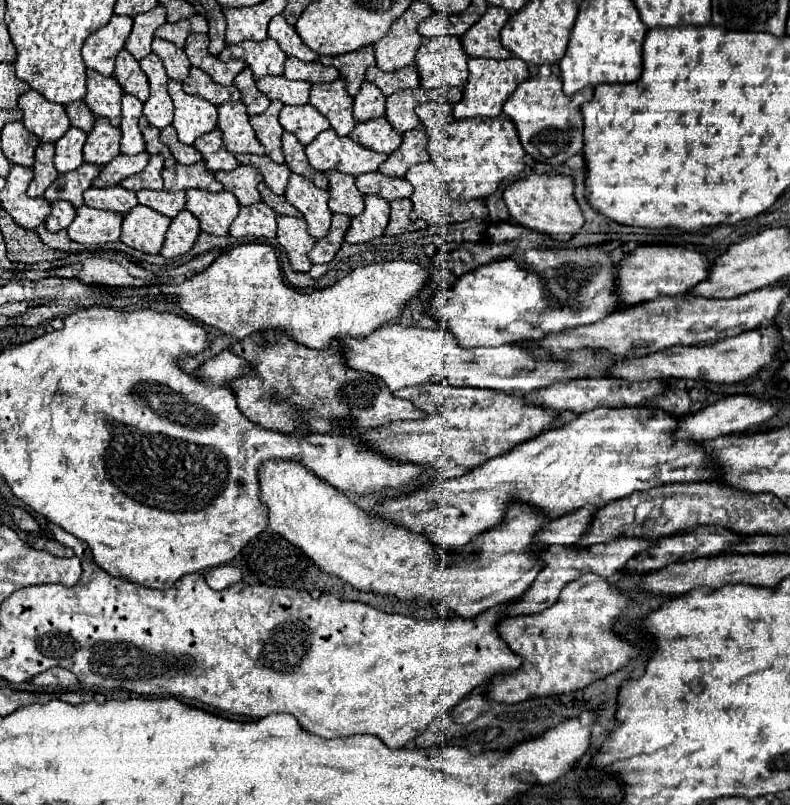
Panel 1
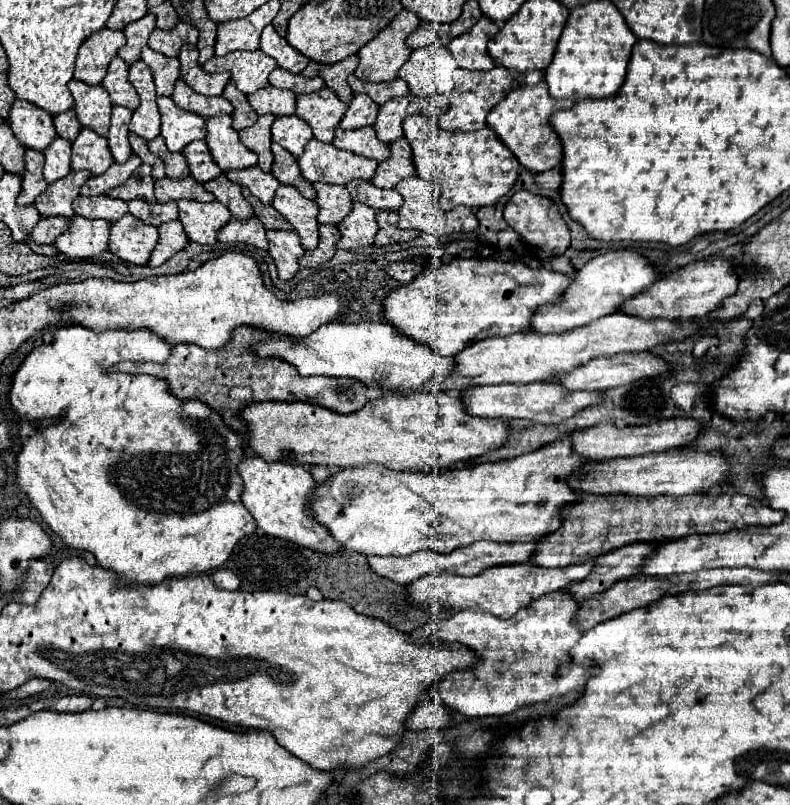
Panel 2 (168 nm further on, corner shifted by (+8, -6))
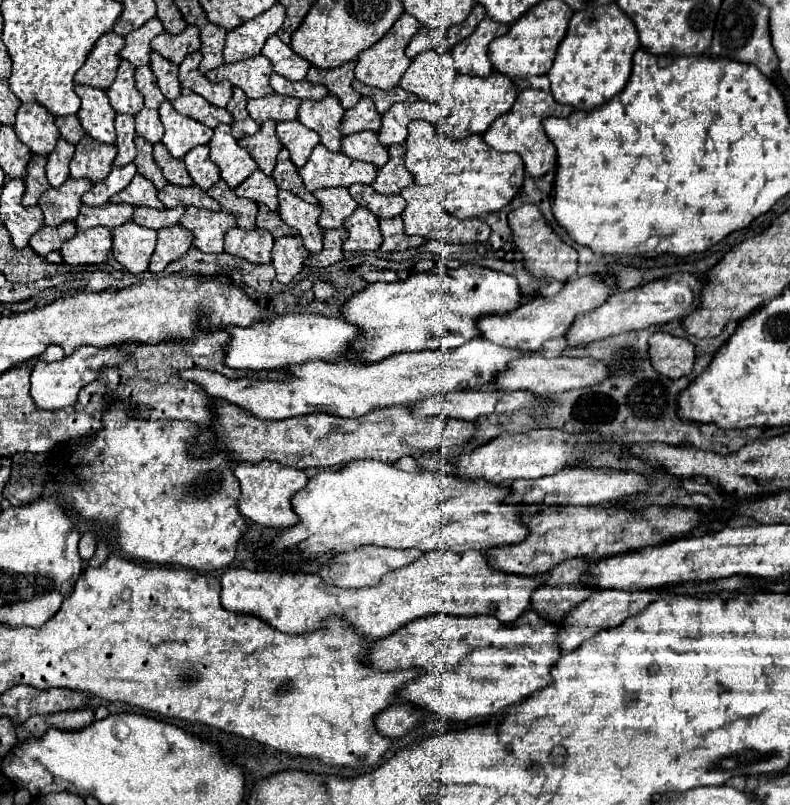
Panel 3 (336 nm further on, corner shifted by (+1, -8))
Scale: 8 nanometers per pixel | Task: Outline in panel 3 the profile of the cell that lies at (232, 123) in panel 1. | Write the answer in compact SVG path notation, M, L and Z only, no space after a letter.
M221 124L215 128L215 136L209 142L211 148L211 160L219 166L221 178L227 182L229 188L237 188L245 178L249 178L257 164L249 156L245 148L237 144L237 140L231 136L231 126Z

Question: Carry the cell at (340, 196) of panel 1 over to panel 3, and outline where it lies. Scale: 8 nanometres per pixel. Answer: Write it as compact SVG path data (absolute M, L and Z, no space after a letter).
M321 188L315 190L313 196L319 200L319 206L323 210L319 216L319 226L323 230L341 228L345 218L351 216L357 208L357 202L351 198L347 188Z

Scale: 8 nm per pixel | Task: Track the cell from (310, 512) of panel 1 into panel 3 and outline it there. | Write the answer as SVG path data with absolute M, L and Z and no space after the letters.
M263 460L259 464L237 464L233 474L241 486L237 508L245 518L257 522L259 526L269 526L269 528L289 528L299 522L291 508L291 496L303 490L307 484L307 476L303 470L295 470L289 466L281 466L279 462Z

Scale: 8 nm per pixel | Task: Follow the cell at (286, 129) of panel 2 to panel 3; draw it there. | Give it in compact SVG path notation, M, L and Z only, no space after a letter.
M299 120L279 122L277 124L277 136L279 136L281 144L289 150L291 162L297 168L301 168L309 160L313 148L319 144L319 136L313 130L305 128Z

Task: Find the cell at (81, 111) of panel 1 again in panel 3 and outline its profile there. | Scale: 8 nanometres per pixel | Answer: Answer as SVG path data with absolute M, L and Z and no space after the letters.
M63 116L63 118L55 118L55 124L61 132L61 138L67 140L69 144L77 144L83 136L85 136L85 130L81 128L77 116Z

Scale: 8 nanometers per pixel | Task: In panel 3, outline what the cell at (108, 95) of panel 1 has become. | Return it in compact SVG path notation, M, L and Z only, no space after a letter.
M75 86L75 94L81 98L81 108L77 112L77 118L85 128L85 132L103 144L113 144L115 110L107 100L105 90L93 86Z

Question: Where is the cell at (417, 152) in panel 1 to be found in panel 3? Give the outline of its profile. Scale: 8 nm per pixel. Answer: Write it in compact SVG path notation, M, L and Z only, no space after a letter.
M389 146L389 162L377 170L377 180L371 184L379 194L399 194L413 184L411 172L405 168L405 146Z

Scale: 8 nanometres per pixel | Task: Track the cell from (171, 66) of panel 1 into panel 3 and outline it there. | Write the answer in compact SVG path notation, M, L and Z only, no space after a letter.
M157 52L151 54L151 64L149 66L151 66L151 70L153 70L155 78L157 78L157 84L159 84L161 92L163 92L163 96L169 102L173 102L175 98L179 98L179 94L181 94L181 84L179 84L179 78L177 78L179 66L173 64L173 62L169 62L169 60L165 60Z

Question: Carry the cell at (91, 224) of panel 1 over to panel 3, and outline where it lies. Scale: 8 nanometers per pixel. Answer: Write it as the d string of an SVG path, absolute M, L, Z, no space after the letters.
M103 226L89 230L79 230L75 238L61 246L63 262L73 266L83 264L103 264L111 252L111 232Z

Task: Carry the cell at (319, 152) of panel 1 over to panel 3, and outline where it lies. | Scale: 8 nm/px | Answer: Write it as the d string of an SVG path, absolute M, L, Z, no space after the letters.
M323 144L315 146L307 164L299 170L303 184L309 192L329 186L345 186L349 188L355 182L373 184L377 178L377 168L367 162L357 162L347 158L343 152L329 152Z

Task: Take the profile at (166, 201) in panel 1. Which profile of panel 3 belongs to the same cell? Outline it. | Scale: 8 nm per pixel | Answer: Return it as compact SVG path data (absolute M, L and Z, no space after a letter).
M137 206L133 212L133 222L145 228L153 228L153 230L161 230L167 226L175 226L179 222L179 218L183 216L185 208L177 206L171 210L155 210L155 208L147 208L147 206Z

